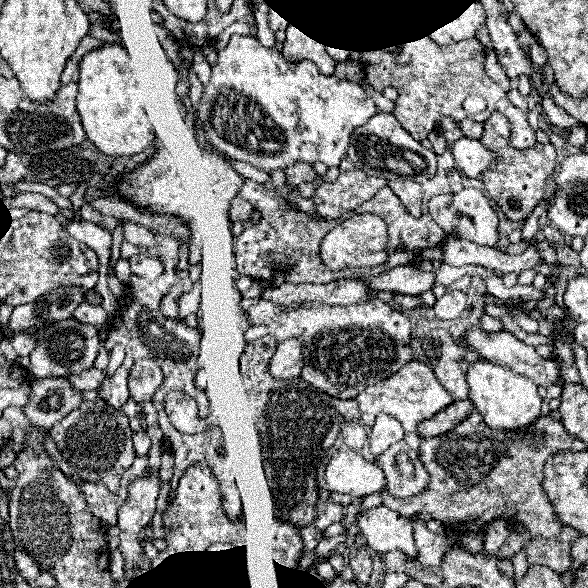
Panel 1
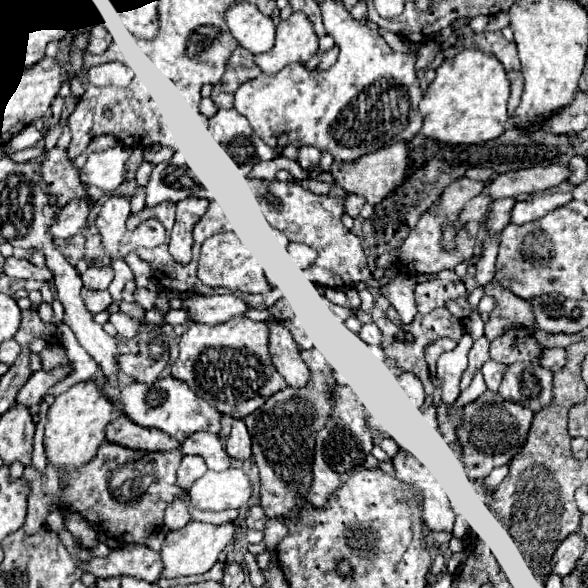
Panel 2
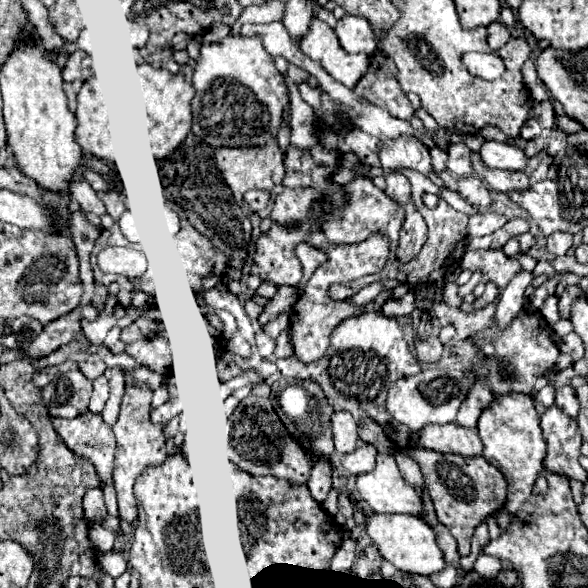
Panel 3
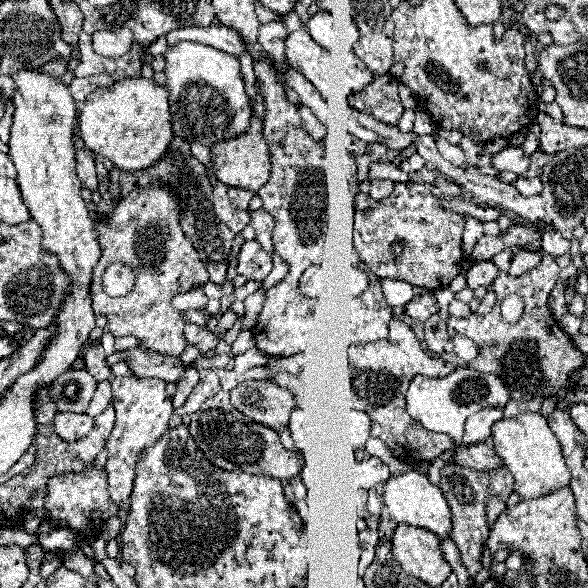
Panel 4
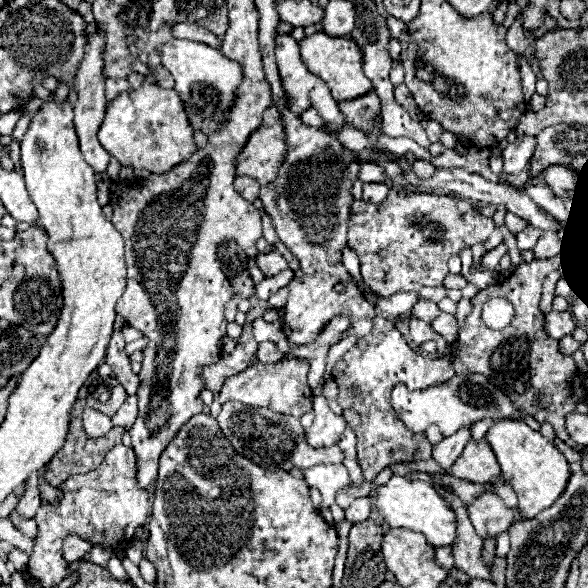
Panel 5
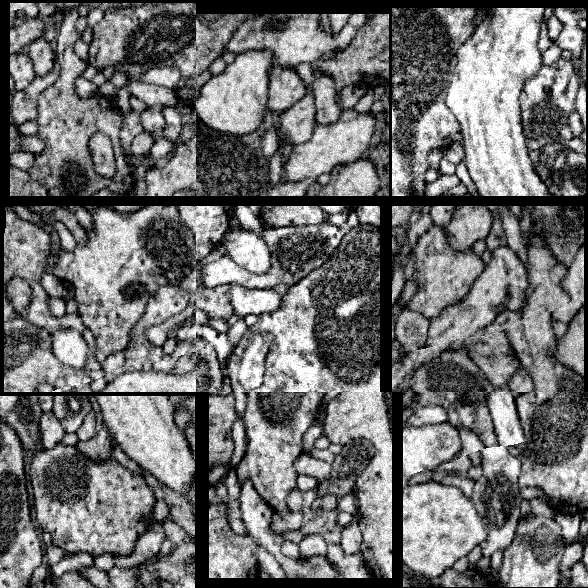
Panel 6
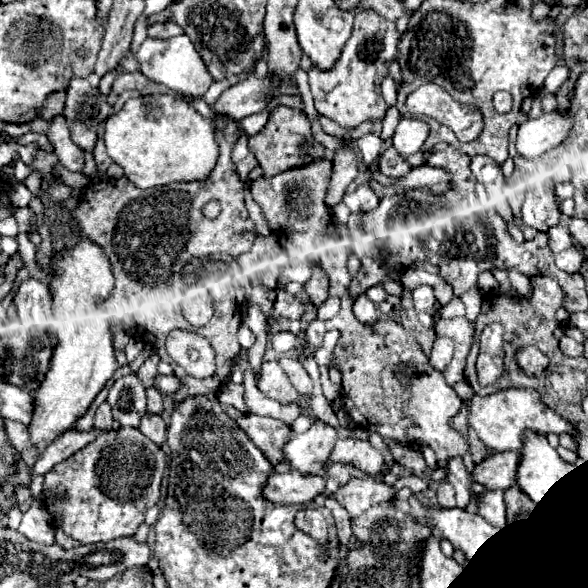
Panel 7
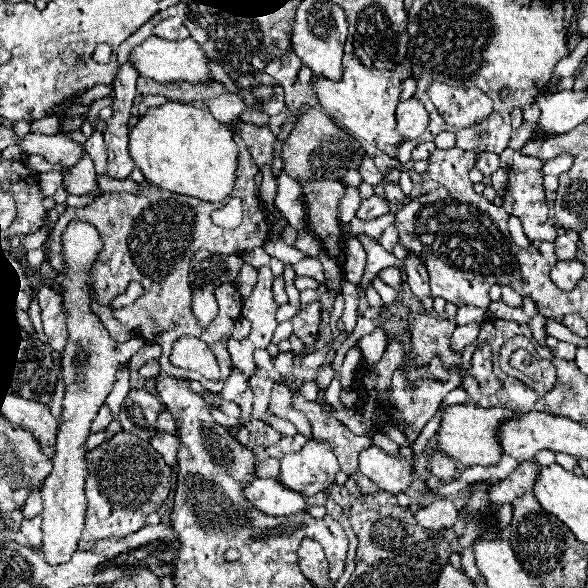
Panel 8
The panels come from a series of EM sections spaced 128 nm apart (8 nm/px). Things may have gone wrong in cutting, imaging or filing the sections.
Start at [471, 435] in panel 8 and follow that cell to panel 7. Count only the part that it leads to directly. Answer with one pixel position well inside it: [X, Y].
[416, 411]

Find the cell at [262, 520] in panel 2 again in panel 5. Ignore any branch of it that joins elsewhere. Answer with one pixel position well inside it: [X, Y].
[345, 498]

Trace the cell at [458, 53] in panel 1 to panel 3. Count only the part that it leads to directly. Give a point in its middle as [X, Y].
[427, 43]

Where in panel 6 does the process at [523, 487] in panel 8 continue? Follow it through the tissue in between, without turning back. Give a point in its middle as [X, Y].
[287, 87]

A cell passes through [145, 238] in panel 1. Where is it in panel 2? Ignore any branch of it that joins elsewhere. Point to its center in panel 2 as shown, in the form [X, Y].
[476, 207]

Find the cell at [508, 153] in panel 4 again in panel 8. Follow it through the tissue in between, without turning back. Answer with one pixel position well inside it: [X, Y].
[562, 112]

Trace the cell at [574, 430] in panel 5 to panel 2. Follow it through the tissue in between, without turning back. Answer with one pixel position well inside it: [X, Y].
[35, 390]

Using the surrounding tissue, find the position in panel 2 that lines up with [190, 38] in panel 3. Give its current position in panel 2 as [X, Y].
[424, 35]

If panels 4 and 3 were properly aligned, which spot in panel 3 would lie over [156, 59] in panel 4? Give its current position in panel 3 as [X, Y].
[182, 55]

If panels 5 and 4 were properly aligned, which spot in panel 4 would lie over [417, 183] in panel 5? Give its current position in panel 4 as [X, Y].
[427, 183]

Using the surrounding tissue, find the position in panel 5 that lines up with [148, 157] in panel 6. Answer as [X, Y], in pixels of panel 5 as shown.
[439, 347]

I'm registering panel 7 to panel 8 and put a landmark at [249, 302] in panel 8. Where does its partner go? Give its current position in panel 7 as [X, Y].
[247, 294]

